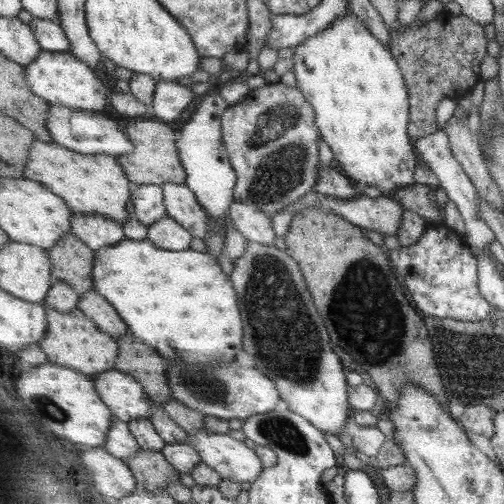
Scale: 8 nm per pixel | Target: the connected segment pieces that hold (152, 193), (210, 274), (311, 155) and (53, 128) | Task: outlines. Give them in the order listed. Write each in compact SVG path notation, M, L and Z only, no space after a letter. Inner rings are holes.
M143 183L138 188L133 188L130 200L134 205L136 220L147 228L168 216L164 187L161 185Z
M148 238L142 241L125 239L95 253L94 289L117 309L128 324L129 332L156 348L167 360L184 360L189 367L206 369L221 361L235 361L235 354L243 348L243 318L236 287L230 275L224 273L217 256L191 249L179 252L163 250Z
M267 83L253 89L241 103L223 114L224 141L238 174L235 198L253 203L269 218L314 190L319 162L316 110L297 86Z
M50 105L48 112L48 131L52 135L52 140L61 146L66 146L69 150L86 155L117 156L131 153L134 149L133 141L128 137L128 133L123 132L117 122L113 122L111 118L105 118L97 111Z

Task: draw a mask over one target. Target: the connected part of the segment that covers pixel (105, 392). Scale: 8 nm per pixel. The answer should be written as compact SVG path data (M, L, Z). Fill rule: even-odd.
M115 368L92 377L100 397L118 419L130 423L138 418L151 418L156 403L133 375Z

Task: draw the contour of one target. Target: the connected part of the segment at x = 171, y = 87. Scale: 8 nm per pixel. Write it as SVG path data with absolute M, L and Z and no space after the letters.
M161 81L156 86L152 106L156 118L168 123L181 118L183 110L199 98L187 85L181 85L178 81Z

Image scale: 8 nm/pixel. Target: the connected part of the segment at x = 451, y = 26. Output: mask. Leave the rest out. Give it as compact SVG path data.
M441 11L436 17L428 22L417 22L403 26L401 29L391 29L391 48L396 56L410 94L410 124L408 126L409 136L414 140L431 136L441 130L438 123L438 108L443 99L449 99L454 103L463 96L473 92L474 86L481 80L481 63L487 56L487 36L485 28L481 24L473 22L465 14L455 16L446 11Z

